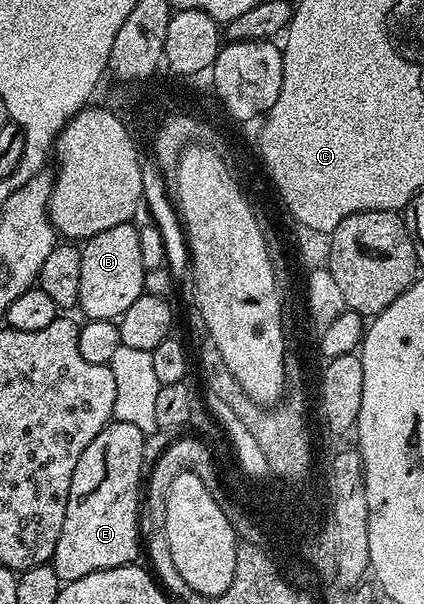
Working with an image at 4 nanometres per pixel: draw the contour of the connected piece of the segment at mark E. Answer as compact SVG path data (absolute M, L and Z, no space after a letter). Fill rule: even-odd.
M115 420L104 426L101 434L85 446L85 454L81 454L81 462L77 462L77 470L73 470L73 482L69 486L65 506L65 526L61 526L61 538L57 538L57 550L51 556L50 565L60 582L85 578L85 574L93 574L97 570L120 568L132 563L138 552L140 555L141 481L145 476L143 438L143 432L136 426Z

